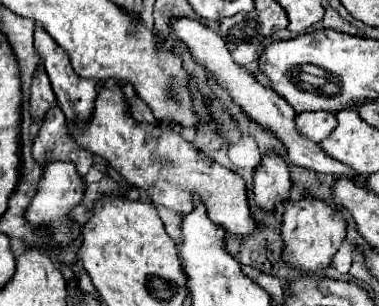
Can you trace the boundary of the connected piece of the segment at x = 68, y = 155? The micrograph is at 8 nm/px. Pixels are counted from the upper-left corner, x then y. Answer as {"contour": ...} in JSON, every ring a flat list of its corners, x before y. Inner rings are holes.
{"contour":[[54,105,46,113,44,123,40,127,40,135,32,145,32,155,40,165,52,159,70,161,76,165,82,177,88,173,88,169,94,163,94,155,88,149,82,149,80,145,76,145,74,137,66,127,66,117,58,105]]}

